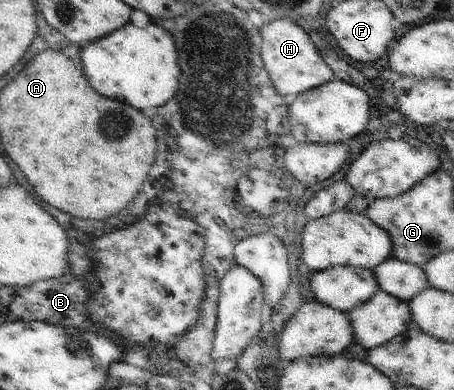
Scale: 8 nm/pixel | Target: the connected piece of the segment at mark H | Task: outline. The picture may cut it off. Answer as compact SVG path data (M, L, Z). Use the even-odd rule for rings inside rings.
M280 18L268 21L260 33L262 61L275 90L281 96L294 98L335 78L330 66L324 62L314 36L310 36L294 20Z

